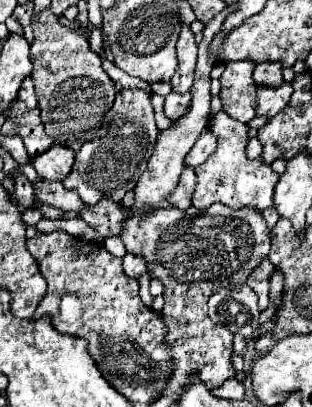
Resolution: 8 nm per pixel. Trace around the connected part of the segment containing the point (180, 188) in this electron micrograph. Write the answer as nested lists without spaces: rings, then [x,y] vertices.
[[[186,168],[180,176],[178,186],[174,188],[174,192],[166,198],[174,208],[186,210],[192,206],[192,194],[194,194],[194,186],[196,186],[196,174],[194,168]]]

